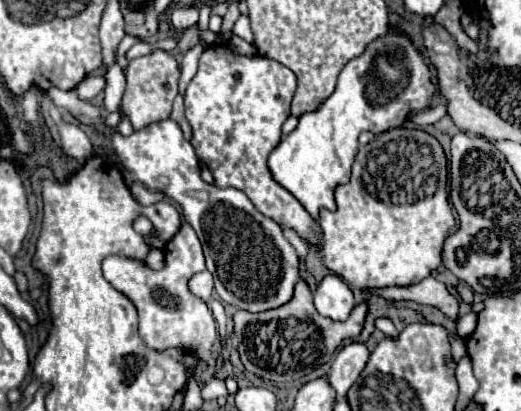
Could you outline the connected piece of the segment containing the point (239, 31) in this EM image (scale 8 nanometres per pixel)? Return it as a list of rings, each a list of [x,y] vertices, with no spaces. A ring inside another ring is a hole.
[[[241,16],[241,18],[235,22],[233,34],[235,34],[235,36],[241,36],[241,38],[243,38],[243,40],[247,40],[249,44],[255,44],[255,38],[253,38],[253,32],[251,32],[249,18],[247,18],[247,16]]]

